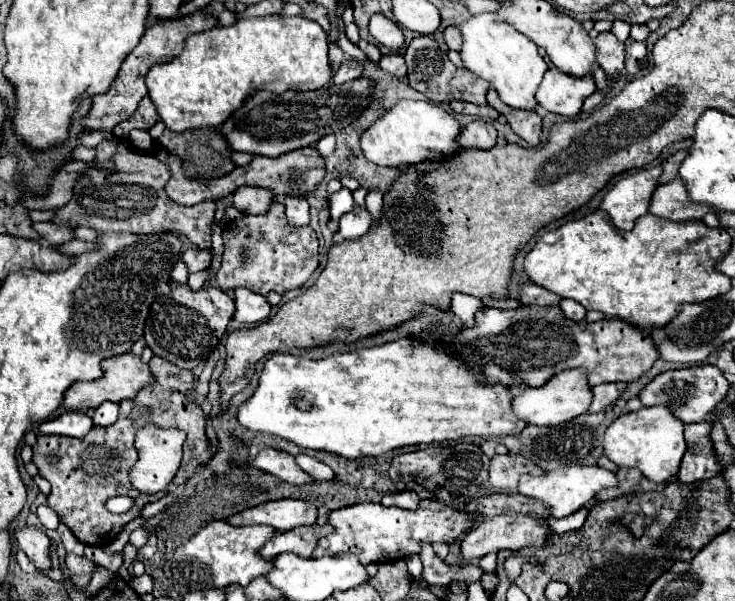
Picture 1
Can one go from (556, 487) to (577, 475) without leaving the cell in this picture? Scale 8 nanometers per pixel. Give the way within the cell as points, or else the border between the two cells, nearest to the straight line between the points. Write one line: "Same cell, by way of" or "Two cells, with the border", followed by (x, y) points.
Same cell, by way of (566, 483)

